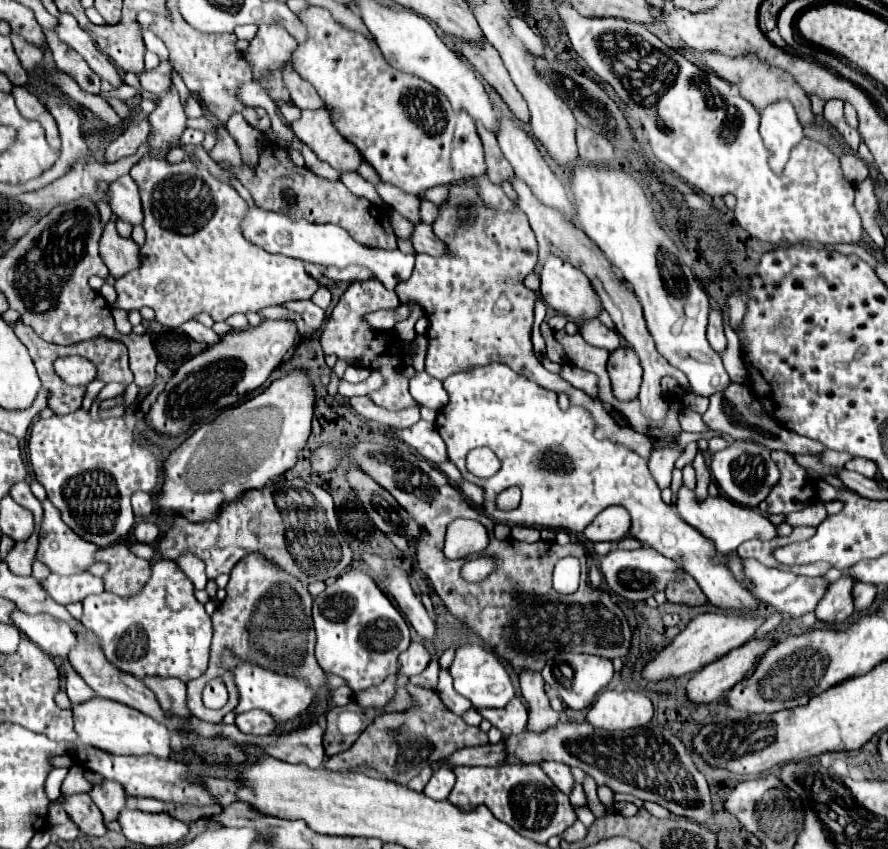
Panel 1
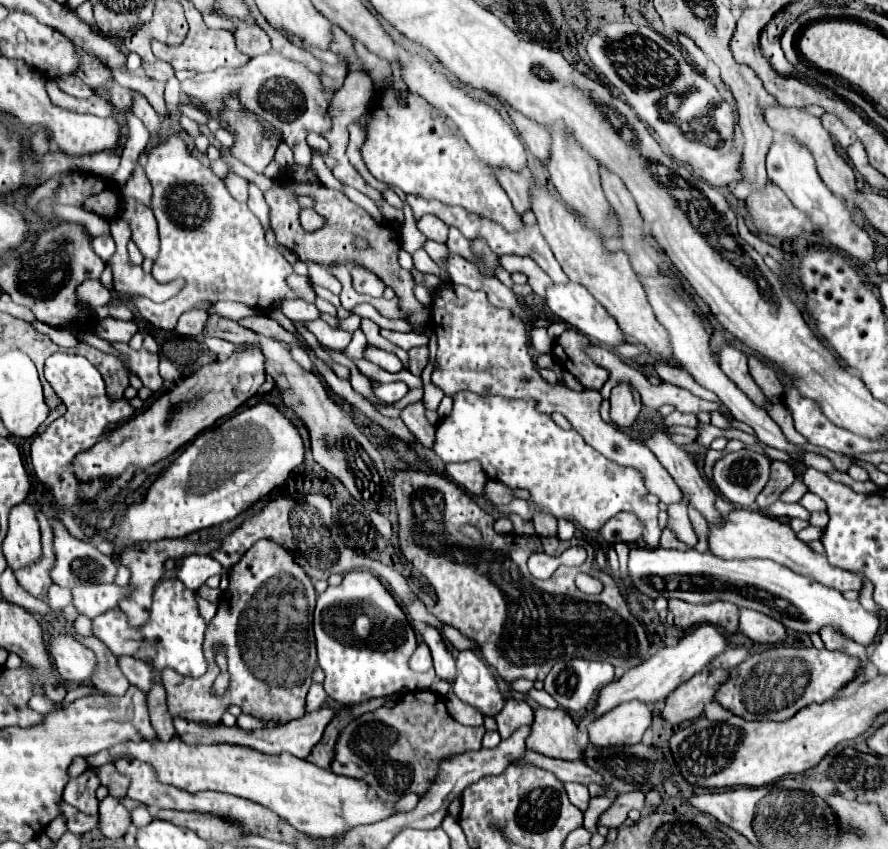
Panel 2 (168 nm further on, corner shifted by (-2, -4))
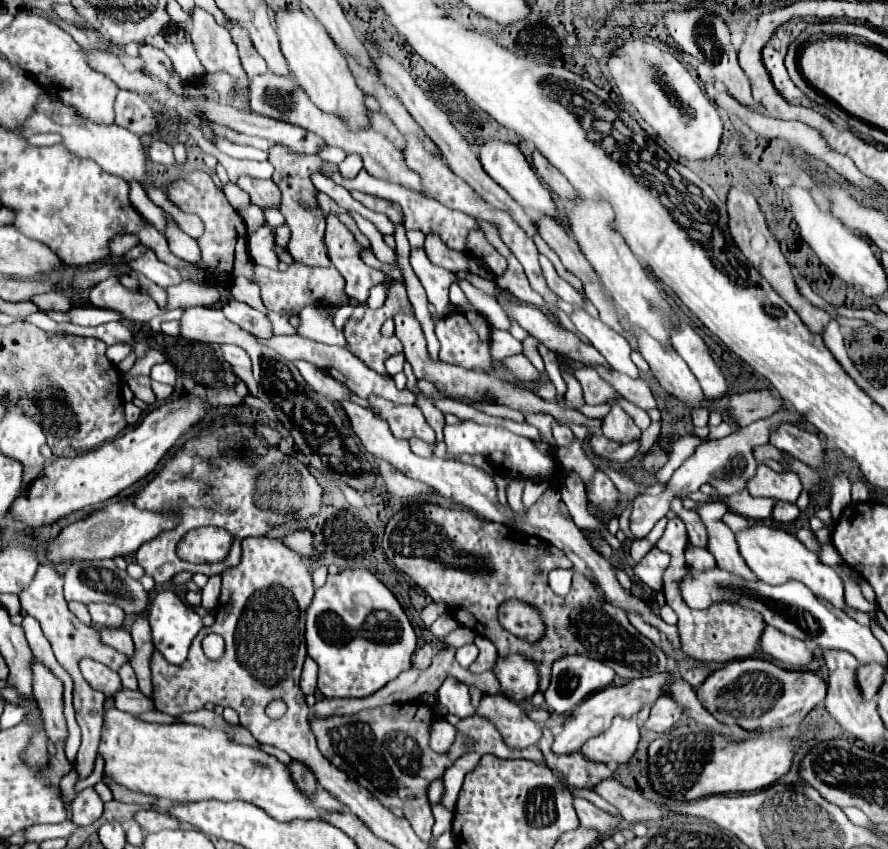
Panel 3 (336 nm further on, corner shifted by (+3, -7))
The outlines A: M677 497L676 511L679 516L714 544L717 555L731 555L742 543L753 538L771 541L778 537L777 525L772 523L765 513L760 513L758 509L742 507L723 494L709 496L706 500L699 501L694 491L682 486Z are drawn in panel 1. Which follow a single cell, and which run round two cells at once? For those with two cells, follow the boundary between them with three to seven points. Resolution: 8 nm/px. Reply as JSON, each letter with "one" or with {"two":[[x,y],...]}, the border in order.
{"A":"one"}

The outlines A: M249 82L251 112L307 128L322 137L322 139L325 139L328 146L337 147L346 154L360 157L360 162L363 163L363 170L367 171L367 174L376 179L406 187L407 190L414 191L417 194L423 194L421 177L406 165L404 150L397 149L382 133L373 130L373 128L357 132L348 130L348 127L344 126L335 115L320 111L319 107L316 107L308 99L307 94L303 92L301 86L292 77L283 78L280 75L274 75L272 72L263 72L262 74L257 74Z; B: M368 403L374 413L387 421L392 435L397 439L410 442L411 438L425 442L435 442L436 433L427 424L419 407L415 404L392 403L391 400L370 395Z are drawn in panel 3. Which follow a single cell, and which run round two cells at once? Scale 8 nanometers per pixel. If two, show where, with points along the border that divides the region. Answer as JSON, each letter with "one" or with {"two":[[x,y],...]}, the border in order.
{"A":"one","B":"one"}

